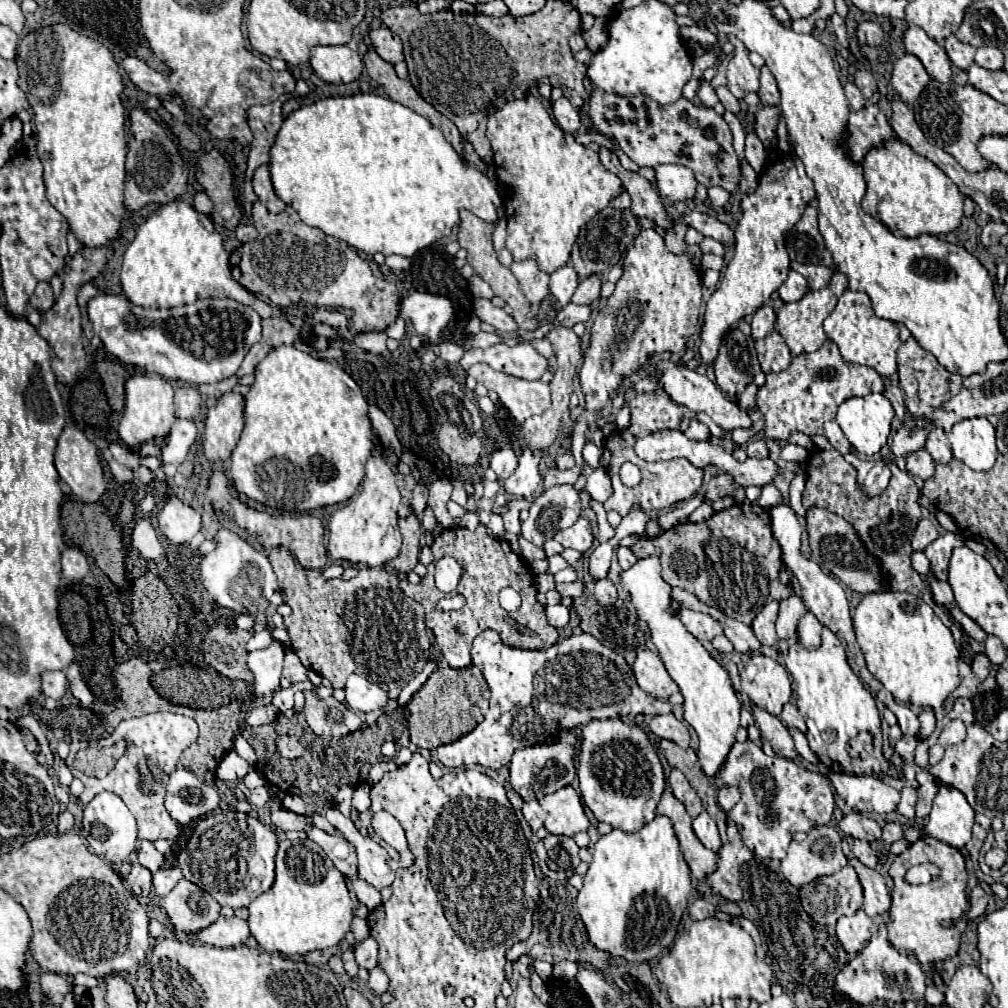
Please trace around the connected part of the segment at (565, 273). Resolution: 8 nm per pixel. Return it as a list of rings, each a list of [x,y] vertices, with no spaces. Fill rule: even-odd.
[[[567,263],[565,267],[561,267],[555,273],[551,273],[549,295],[551,295],[555,311],[563,309],[571,301],[577,285],[579,285],[579,275],[575,273],[575,269],[573,269],[571,263]]]

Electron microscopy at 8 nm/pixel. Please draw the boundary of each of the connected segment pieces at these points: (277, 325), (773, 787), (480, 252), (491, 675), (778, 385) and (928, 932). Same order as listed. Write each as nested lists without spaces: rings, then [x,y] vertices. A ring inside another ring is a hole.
[[[263,319],[263,337],[257,345],[251,347],[251,351],[247,353],[241,369],[237,371],[239,377],[249,375],[255,365],[267,357],[267,353],[275,347],[281,345],[291,345],[295,339],[299,339],[299,331],[285,319]]]
[[[753,741],[735,743],[713,777],[715,787],[739,787],[741,799],[727,813],[735,821],[743,843],[763,859],[783,859],[793,833],[827,825],[833,817],[835,799],[829,781],[785,757],[767,757]]]
[[[463,209],[459,215],[461,215],[461,221],[459,221],[459,233],[457,233],[457,237],[459,237],[459,245],[461,245],[463,249],[467,249],[467,263],[473,267],[473,271],[475,271],[483,281],[487,281],[487,283],[491,285],[491,289],[495,291],[497,297],[501,297],[501,299],[507,301],[507,305],[513,309],[513,315],[515,315],[515,321],[517,321],[520,330],[529,331],[536,329],[537,323],[541,323],[541,321],[535,321],[535,317],[531,315],[529,303],[525,303],[525,297],[521,295],[521,289],[519,289],[517,279],[513,277],[511,269],[503,267],[503,265],[497,261],[497,253],[495,253],[493,243],[491,243],[493,225],[487,223],[487,221],[483,221],[483,219],[479,219],[477,215],[473,215],[471,211],[465,211],[465,209]]]
[[[489,629],[473,641],[471,657],[473,665],[483,673],[489,685],[491,707],[485,719],[471,733],[433,751],[435,759],[445,767],[481,765],[501,769],[511,761],[517,747],[549,741],[549,737],[557,733],[559,725],[573,729],[595,717],[625,719],[637,713],[659,715],[673,711],[669,701],[655,699],[641,691],[625,659],[587,633],[571,635],[545,651],[523,651],[505,647],[499,635]]]
[[[825,341],[819,351],[793,357],[791,365],[779,375],[769,373],[765,385],[757,393],[757,407],[765,415],[767,437],[787,441],[791,433],[797,431],[807,435],[823,435],[841,455],[847,455],[851,445],[835,421],[837,407],[849,397],[863,397],[883,391],[883,377],[875,369],[843,361],[837,345],[833,341]]]
[[[923,835],[919,841],[915,841],[905,853],[897,855],[893,865],[889,867],[889,875],[893,879],[893,903],[891,903],[891,919],[887,923],[889,941],[899,951],[911,951],[917,955],[919,963],[933,963],[933,961],[945,961],[957,955],[959,943],[961,943],[961,929],[955,925],[943,925],[945,919],[961,919],[969,911],[967,901],[967,871],[965,871],[965,857],[957,847],[951,847],[935,837]],[[931,861],[939,865],[941,875],[937,881],[929,885],[909,885],[905,883],[903,875],[909,867],[917,863]]]

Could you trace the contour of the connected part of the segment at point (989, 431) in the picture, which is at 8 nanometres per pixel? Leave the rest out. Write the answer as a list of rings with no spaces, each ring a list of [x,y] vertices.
[[[963,419],[949,433],[953,457],[975,471],[987,471],[995,463],[995,429],[987,419]]]

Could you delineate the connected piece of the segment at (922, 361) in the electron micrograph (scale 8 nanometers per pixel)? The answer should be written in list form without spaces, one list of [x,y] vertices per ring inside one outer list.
[[[909,337],[899,347],[897,363],[899,363],[899,371],[897,371],[899,383],[905,391],[905,403],[913,415],[929,415],[933,407],[939,407],[941,403],[945,403],[945,399],[949,399],[949,395],[955,395],[961,389],[961,375],[941,367],[939,361],[929,351],[925,351],[913,337]]]

